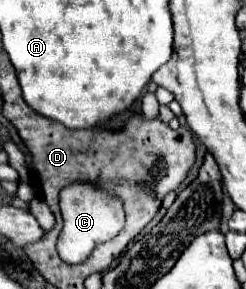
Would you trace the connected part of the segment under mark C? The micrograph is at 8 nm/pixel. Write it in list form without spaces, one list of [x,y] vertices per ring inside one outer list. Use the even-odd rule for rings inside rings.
[[[90,184],[66,186],[60,192],[60,212],[64,226],[58,236],[58,254],[68,264],[84,262],[98,244],[112,240],[124,228],[124,210],[120,206],[120,200]]]

